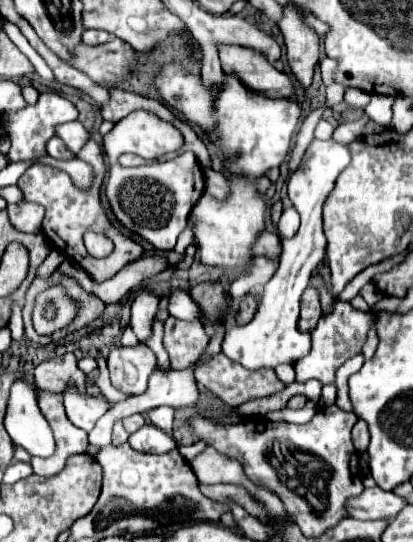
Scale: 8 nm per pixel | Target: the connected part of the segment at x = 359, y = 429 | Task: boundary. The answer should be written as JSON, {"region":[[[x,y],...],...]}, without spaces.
{"region":[[[359,419],[353,427],[353,445],[357,447],[357,451],[367,451],[369,431],[367,431],[367,423],[363,419]]]}

